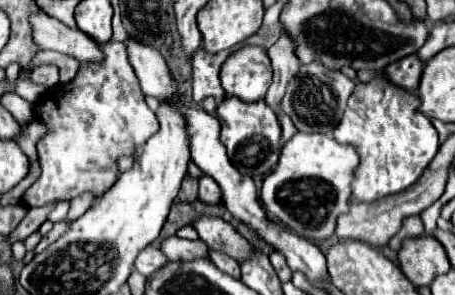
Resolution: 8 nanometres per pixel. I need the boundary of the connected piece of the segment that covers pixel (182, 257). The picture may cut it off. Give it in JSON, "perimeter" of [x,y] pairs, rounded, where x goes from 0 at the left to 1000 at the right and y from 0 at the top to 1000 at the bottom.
{"perimeter":[[[374,800],[356,820],[352,847],[374,881],[396,881],[396,888],[413,888],[418,875],[457,875],[457,834],[444,814],[409,814]]]}

